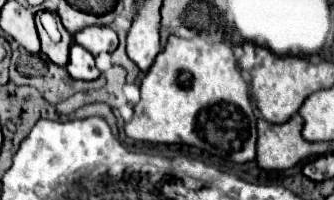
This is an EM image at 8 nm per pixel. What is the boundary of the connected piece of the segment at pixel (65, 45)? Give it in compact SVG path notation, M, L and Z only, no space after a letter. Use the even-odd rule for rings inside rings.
M35 17L37 21L37 31L39 31L39 39L41 39L41 51L55 63L55 65L67 65L67 59L69 59L69 47L73 43L73 35L67 33L67 29L61 25L59 21L59 31L61 31L61 41L59 43L53 43L49 39L49 35L45 33L45 29L41 27L39 19Z

